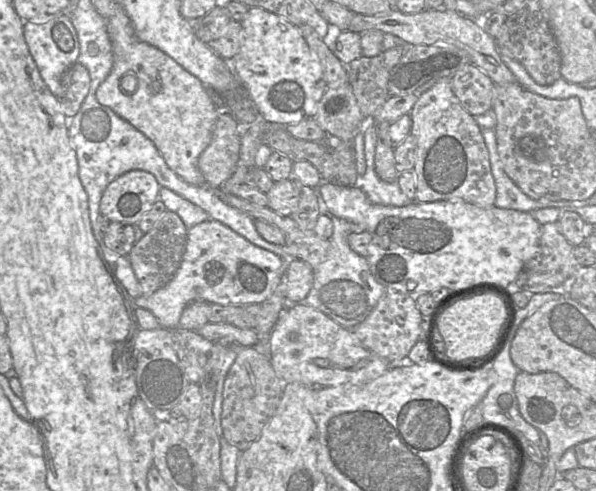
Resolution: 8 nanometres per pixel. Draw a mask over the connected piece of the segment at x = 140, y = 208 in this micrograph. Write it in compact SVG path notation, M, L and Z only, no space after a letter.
M130 170L106 187L101 201L101 215L109 221L137 224L159 199L161 185L145 170Z

